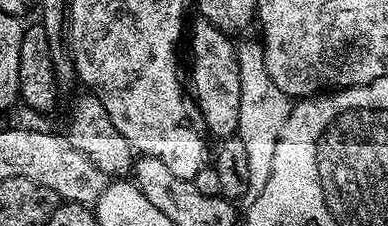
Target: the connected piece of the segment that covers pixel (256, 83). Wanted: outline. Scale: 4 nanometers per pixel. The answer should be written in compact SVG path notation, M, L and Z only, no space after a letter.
M245 39L236 44L238 53L238 73L241 74L241 112L238 117L238 129L236 131L237 138L244 142L245 153L249 156L249 165L252 169L249 171L249 187L242 197L242 204L247 206L257 201L261 197L262 190L265 189L265 184L269 179L269 169L273 165L273 152L276 148L279 139L279 131L284 125L291 112L292 102L290 96L287 96L283 90L278 89L268 75L268 70L265 69L264 47L258 39Z

